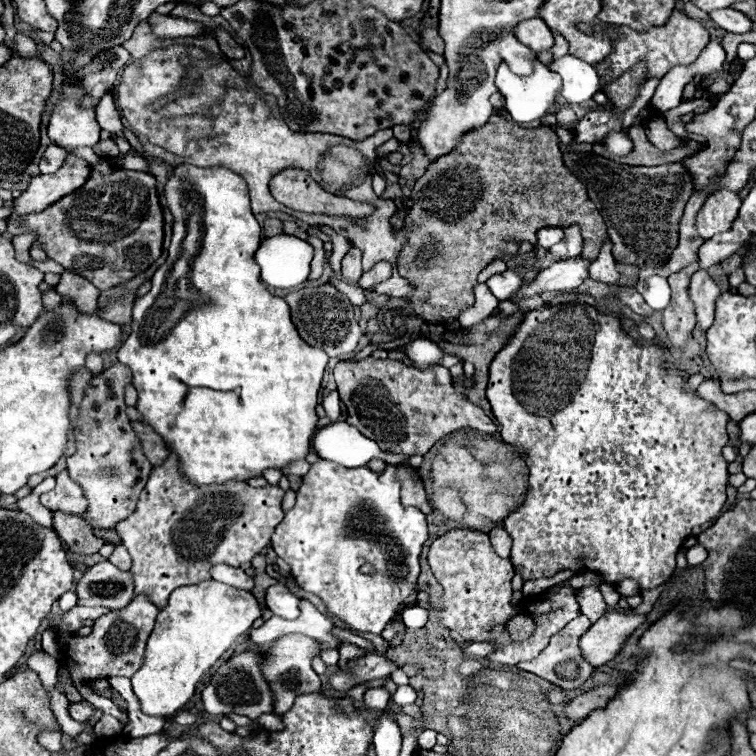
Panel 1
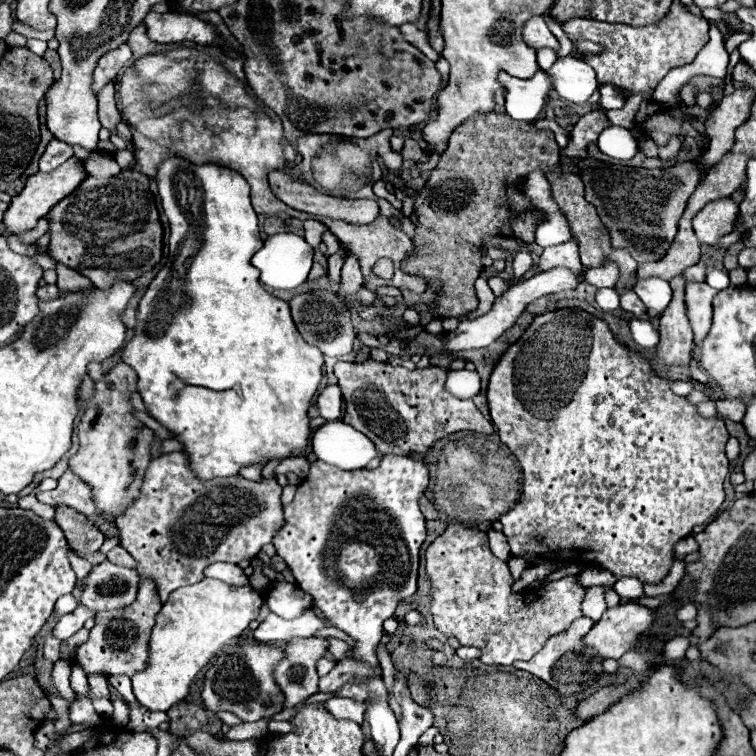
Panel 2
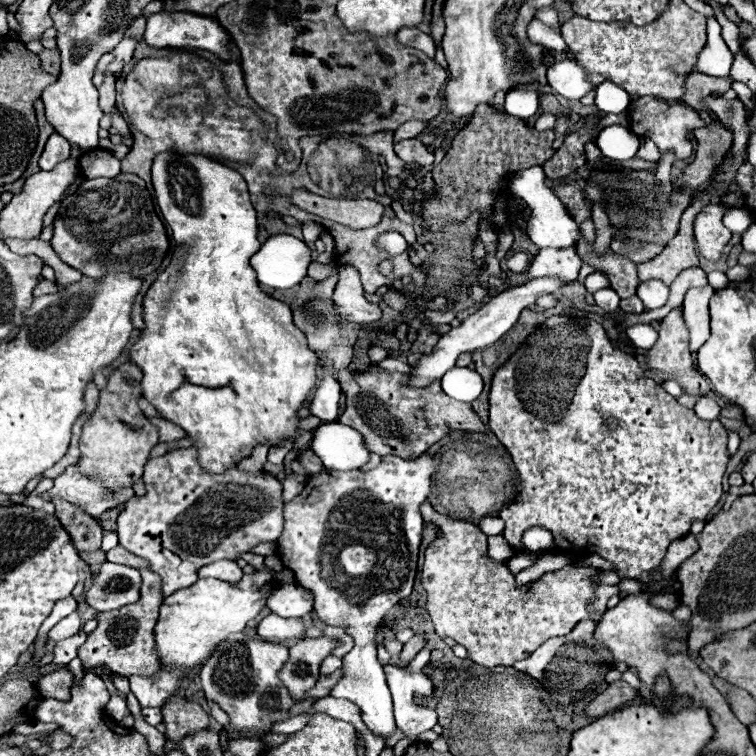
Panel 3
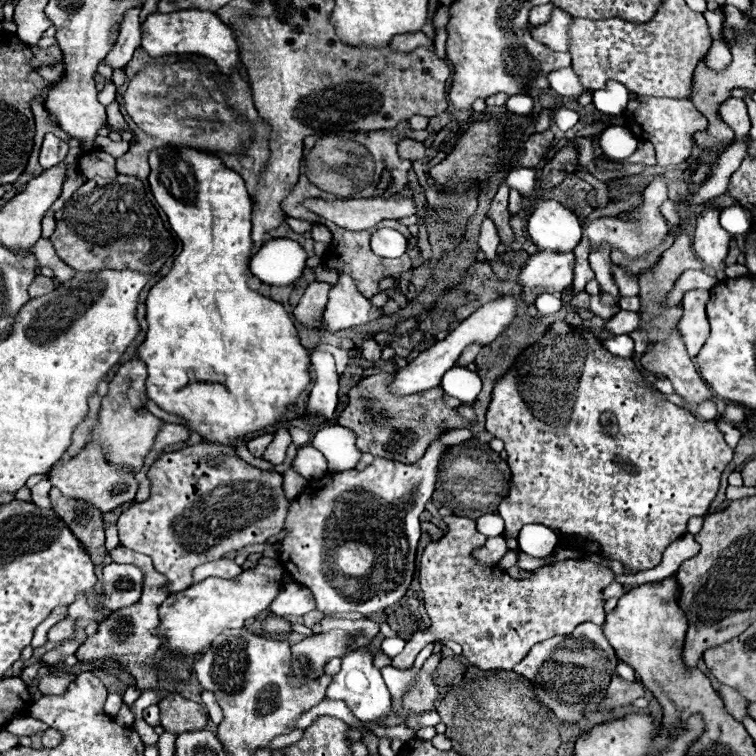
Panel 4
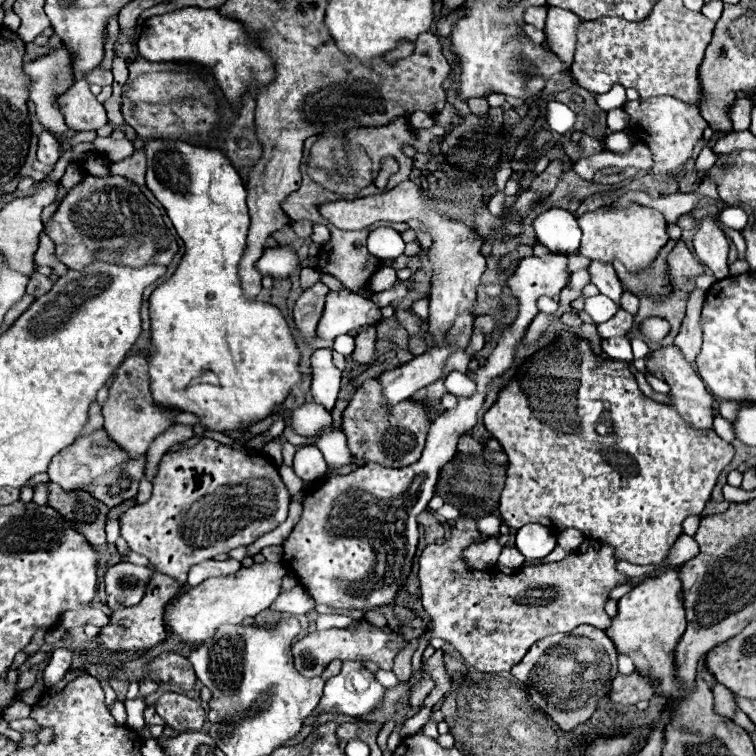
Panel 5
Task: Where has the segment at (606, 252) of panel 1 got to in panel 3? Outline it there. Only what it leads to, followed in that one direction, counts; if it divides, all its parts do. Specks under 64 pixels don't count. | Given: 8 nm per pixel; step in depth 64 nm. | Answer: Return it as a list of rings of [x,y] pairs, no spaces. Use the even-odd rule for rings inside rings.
[[[592,272],[586,280],[584,280],[584,286],[590,290],[590,292],[596,292],[600,288],[610,288],[610,280],[608,280],[608,274],[606,272]]]

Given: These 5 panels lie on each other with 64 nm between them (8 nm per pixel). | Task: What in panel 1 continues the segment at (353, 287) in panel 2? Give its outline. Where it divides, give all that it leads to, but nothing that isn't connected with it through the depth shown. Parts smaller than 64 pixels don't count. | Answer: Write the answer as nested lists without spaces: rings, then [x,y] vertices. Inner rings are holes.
[[[352,246],[348,250],[348,254],[342,258],[342,276],[346,280],[358,280],[362,276],[360,258],[362,258],[362,250],[356,248],[356,246]]]

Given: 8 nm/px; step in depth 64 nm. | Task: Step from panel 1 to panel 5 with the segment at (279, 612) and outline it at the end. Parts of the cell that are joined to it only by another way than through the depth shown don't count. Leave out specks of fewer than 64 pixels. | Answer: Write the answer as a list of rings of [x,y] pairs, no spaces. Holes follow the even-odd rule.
[[[294,586],[292,590],[282,592],[272,604],[274,612],[290,614],[290,616],[300,616],[314,608],[316,608],[316,602],[310,598],[310,594],[306,594],[306,590],[302,590],[302,586]]]

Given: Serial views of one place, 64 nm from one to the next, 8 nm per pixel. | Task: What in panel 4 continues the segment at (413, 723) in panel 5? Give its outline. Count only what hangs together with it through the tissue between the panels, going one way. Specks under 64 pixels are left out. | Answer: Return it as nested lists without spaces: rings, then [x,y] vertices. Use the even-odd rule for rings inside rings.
[[[363,722],[363,724],[366,726],[366,728],[370,728],[370,730],[372,730],[379,738],[389,738],[390,741],[399,739],[406,743],[415,738],[416,734],[414,731],[411,731],[408,727],[404,726],[404,724],[390,727],[370,724],[368,722]]]

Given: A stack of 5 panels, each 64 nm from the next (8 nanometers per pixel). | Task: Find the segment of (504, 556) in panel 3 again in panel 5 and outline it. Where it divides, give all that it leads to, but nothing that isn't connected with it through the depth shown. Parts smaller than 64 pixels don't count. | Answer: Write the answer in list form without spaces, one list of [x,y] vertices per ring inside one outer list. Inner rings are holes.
[[[488,538],[488,540],[480,542],[480,544],[474,544],[474,546],[466,548],[464,550],[464,560],[472,568],[484,570],[484,568],[490,568],[490,566],[494,566],[498,562],[500,552],[502,552],[502,544],[496,538]]]

